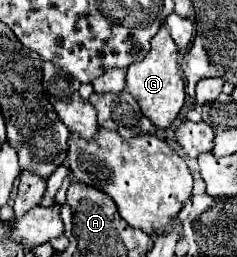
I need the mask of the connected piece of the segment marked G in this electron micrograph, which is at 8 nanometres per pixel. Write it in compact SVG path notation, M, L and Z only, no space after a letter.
M162 24L160 32L152 38L152 48L146 54L144 60L128 66L126 70L126 90L134 96L134 100L140 104L142 112L156 124L158 128L168 128L174 118L178 116L180 108L184 106L184 80L178 68L178 48L174 40L170 38L168 28Z

